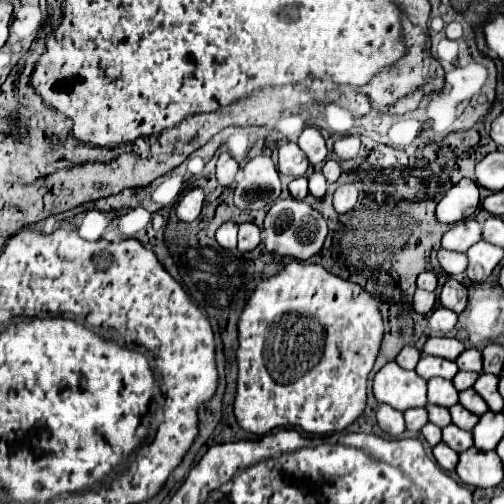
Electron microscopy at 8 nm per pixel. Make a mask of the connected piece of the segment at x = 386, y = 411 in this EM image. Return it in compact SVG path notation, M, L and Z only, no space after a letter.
M379 405L379 409L377 409L377 423L391 437L399 437L405 431L403 413L393 409L391 405Z

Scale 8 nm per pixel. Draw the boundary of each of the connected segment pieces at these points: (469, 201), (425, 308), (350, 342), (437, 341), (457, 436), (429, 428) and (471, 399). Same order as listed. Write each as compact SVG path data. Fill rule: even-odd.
M461 179L457 185L445 193L445 197L437 205L437 221L441 223L457 223L475 213L479 207L479 187L471 179Z
M417 289L415 291L415 299L413 299L413 309L417 313L431 313L437 307L437 295L431 291L423 291Z
M291 261L289 265L285 265L283 269L279 269L273 277L257 283L257 287L253 289L249 301L243 307L243 313L237 321L237 333L239 333L239 347L237 347L237 389L235 389L235 401L233 401L233 413L235 419L239 423L241 429L263 437L269 431L277 429L277 427L299 427L305 433L331 433L331 431L343 431L349 425L353 425L357 421L357 417L365 411L367 407L367 377L373 369L373 363L377 359L381 341L383 341L383 317L379 311L377 301L371 297L371 293L367 293L361 285L345 281L333 273L329 273L325 267L317 265L317 263L301 263L301 261Z
M431 337L423 349L425 355L437 355L437 357L445 357L445 359L457 359L459 353L463 353L463 351L465 351L465 345L457 339L449 339L449 337Z
M449 425L443 429L443 441L455 449L457 453L461 451L467 451L473 447L473 437L471 437L471 431L463 431L459 429L457 425Z
M435 423L425 425L425 427L421 429L421 435L427 439L427 443L429 443L431 447L435 447L435 445L441 441L441 429L439 429Z
M467 389L467 391L461 391L459 393L459 403L465 407L465 409L469 409L471 413L475 413L475 415L485 415L487 411L489 411L489 407L487 407L487 403L475 393L475 389Z

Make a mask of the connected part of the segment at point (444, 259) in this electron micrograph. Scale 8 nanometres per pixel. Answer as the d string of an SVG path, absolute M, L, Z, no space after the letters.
M441 249L437 253L437 259L439 259L443 271L449 273L449 275L461 275L467 269L467 255L465 253L455 253L455 251Z

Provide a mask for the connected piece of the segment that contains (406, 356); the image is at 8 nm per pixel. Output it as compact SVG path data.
M405 345L401 349L401 353L397 355L397 363L403 367L403 369L415 369L415 365L419 363L421 359L421 351L415 347L415 345Z

